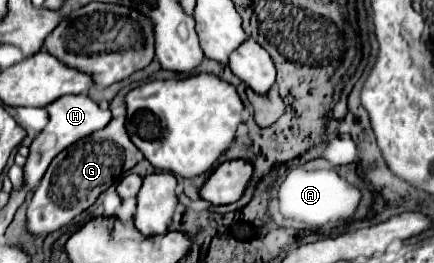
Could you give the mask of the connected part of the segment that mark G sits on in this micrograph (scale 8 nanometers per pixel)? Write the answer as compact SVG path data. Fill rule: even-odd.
M114 98L110 102L112 122L104 130L96 130L90 138L82 138L76 146L62 150L48 166L44 178L40 180L28 208L26 208L26 232L34 236L46 236L60 226L68 224L74 216L84 212L96 202L96 198L116 180L136 164L138 148L130 142L126 134L126 110L124 102Z

